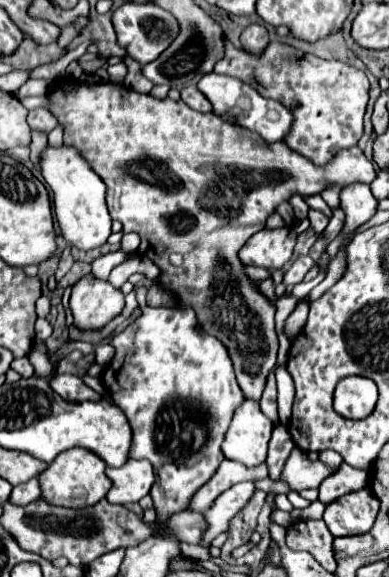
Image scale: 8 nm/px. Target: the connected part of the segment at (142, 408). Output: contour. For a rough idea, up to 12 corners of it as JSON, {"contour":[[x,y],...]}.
{"contour":[[143,307],[103,383],[157,521],[225,459],[245,401],[193,309]]}

